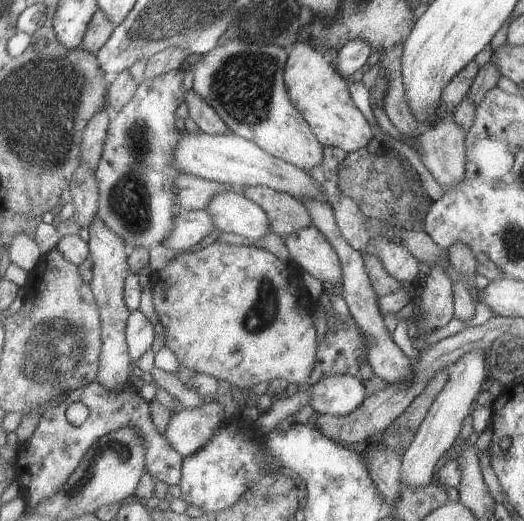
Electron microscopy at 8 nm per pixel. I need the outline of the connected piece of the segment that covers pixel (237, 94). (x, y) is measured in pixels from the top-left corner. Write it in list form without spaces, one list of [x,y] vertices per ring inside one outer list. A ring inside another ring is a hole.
[[[232,40],[226,45],[218,44],[210,53],[202,54],[196,65],[186,68],[194,75],[194,91],[218,113],[230,131],[307,172],[324,161],[324,151],[286,93],[284,71],[288,50],[272,44]]]

